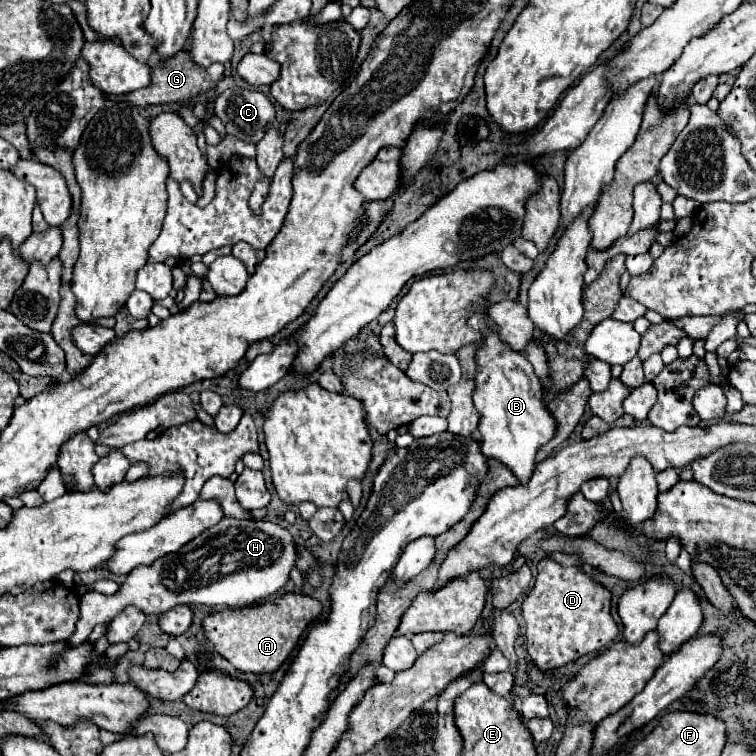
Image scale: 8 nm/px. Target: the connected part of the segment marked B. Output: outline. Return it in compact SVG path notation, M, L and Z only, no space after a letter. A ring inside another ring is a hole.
M473 315L469 319L469 325L473 329L481 329L485 339L485 343L479 345L477 351L477 393L473 397L473 403L481 413L481 451L485 457L495 457L505 463L515 473L515 477L525 483L533 475L535 455L539 447L551 441L555 433L555 421L541 401L545 387L545 383L541 385L541 381L545 381L545 373L549 371L549 365L545 365L545 353L541 353L541 349L537 349L537 345L533 343L529 343L525 349L527 357L523 357L521 353L513 353L509 347L503 347L499 337L495 333L489 333L487 315Z

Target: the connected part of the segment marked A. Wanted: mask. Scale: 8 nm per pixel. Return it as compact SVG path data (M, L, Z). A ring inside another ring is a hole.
M283 593L275 599L239 609L223 609L203 619L203 633L239 671L273 673L295 649L303 629L321 613L321 603L305 593Z

